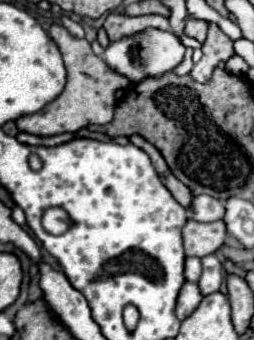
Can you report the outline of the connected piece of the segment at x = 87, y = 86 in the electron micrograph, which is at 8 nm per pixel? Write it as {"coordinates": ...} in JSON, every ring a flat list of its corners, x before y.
{"coordinates":[[54,24,50,28,50,38,56,42,56,46,62,54,66,72,68,72,66,88,56,100,52,100,40,112,18,118,16,120,18,130,36,134,36,136,54,136,54,134,62,134,62,132,78,132,80,128,90,126,90,124,108,124,112,120,114,108,116,108,114,92,130,86,130,82,124,76,110,72,110,68,106,68,106,64,102,64,102,58,98,58,92,52,88,40,78,40,78,38,70,36,64,26]]}

